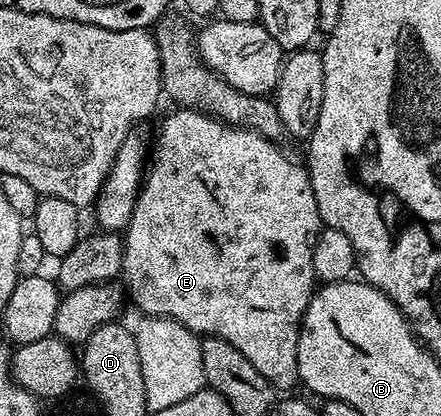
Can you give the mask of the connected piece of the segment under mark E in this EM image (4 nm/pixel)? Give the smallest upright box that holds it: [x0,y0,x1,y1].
[121,108,323,391]

